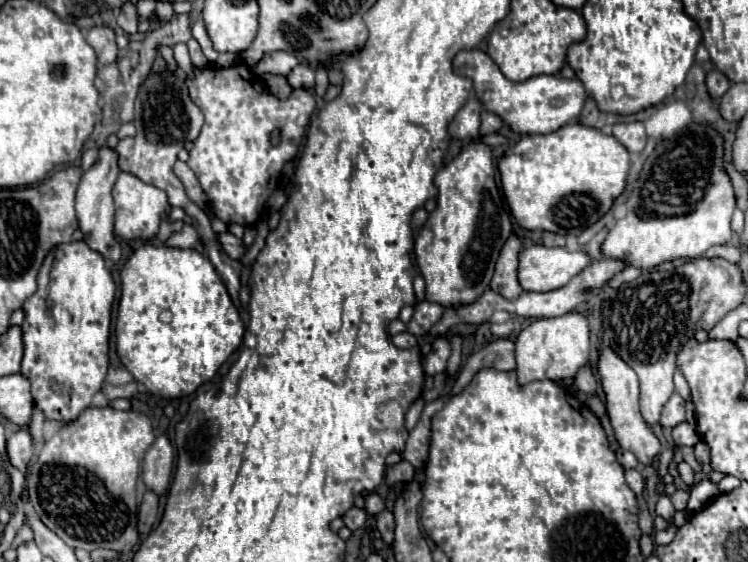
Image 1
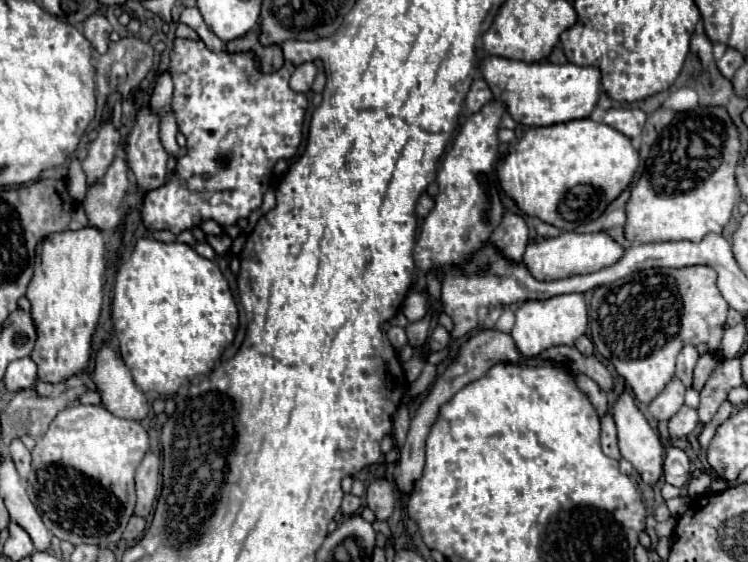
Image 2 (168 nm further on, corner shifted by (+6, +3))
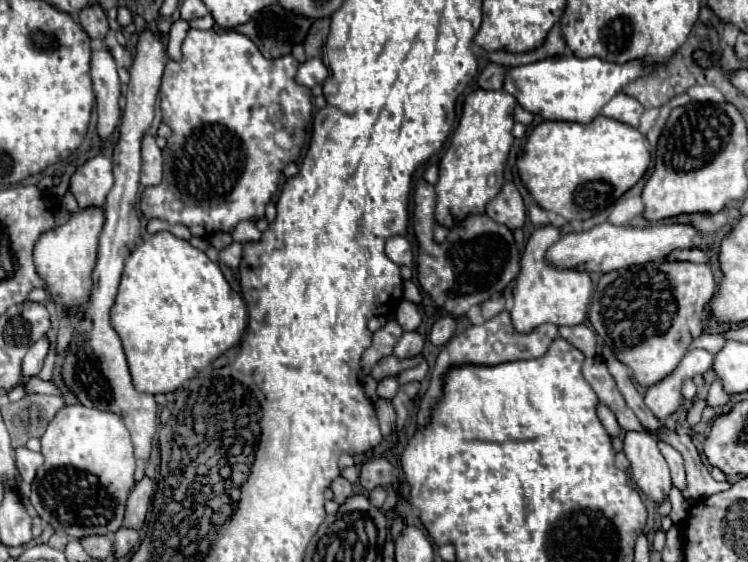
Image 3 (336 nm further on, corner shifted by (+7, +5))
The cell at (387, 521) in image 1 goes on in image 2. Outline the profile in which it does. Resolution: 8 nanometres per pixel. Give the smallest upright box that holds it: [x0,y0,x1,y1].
[367,479,395,521]

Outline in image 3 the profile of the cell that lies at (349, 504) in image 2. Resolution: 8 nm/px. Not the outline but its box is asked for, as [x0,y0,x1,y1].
[332,477,354,503]

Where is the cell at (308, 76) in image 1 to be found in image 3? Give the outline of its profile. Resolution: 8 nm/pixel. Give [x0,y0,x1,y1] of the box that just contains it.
[296,57,328,87]

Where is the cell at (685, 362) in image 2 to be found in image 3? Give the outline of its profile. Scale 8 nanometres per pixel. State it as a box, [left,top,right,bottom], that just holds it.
[690,335,722,353]

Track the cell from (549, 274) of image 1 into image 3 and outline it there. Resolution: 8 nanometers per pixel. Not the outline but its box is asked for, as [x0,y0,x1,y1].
[546,223,696,273]

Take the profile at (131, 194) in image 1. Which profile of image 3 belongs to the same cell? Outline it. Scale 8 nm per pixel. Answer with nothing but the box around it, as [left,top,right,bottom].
[70,155,114,209]

